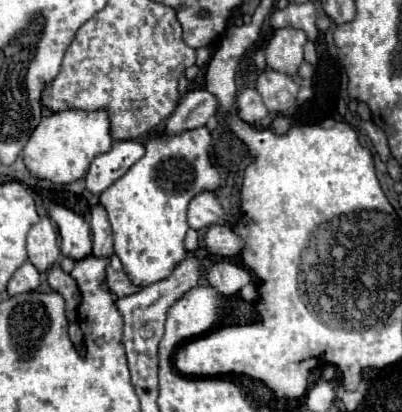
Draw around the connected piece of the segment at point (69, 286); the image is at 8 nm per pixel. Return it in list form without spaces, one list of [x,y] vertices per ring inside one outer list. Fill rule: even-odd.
[[[51,268],[49,274],[47,274],[47,282],[55,292],[59,292],[65,298],[67,318],[71,322],[75,322],[77,320],[77,306],[79,306],[79,300],[81,300],[75,280],[69,274],[65,274],[61,268]]]

